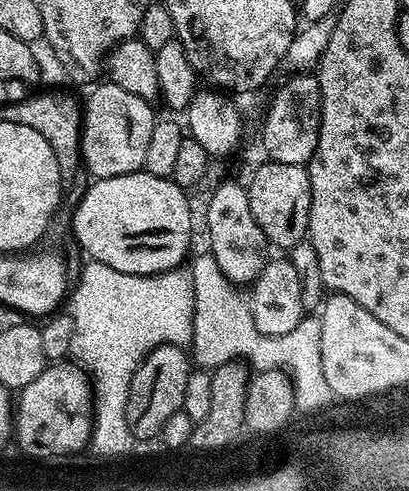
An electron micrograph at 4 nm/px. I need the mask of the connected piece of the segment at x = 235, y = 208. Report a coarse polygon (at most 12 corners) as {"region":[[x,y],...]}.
{"region":[[223,182],[207,202],[209,253],[230,282],[269,261],[246,185]]}

